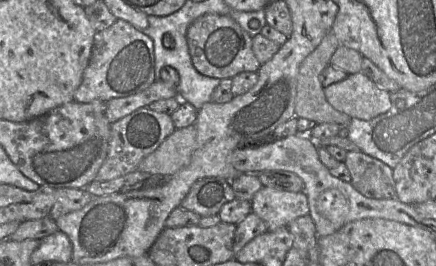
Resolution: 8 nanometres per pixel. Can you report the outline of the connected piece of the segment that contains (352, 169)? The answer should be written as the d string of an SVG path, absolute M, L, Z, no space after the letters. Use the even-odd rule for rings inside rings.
M360 150L348 151L344 160L352 186L363 196L373 199L396 198L393 170Z

